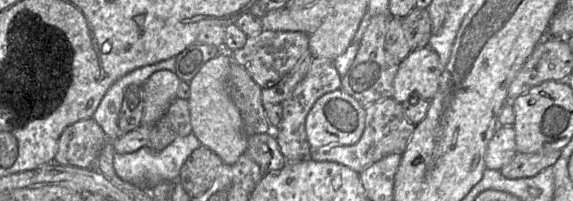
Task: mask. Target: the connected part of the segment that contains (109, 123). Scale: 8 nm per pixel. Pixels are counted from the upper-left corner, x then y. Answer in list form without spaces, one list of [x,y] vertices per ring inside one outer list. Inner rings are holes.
[[[136,71],[120,78],[109,87],[92,118],[103,129],[106,141],[114,141],[120,136],[118,115],[122,106],[125,89],[132,84],[143,85],[148,75]]]

